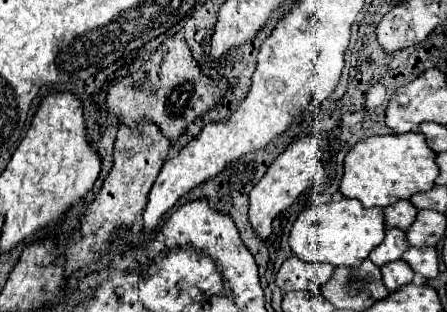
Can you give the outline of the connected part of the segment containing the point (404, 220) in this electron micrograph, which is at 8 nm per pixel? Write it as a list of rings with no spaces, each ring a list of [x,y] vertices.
[[[396,201],[394,205],[388,205],[388,209],[384,209],[384,223],[386,227],[398,227],[406,231],[416,219],[416,213],[418,209],[410,201]]]

